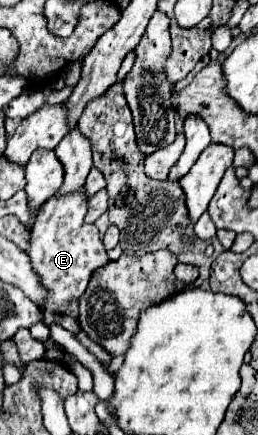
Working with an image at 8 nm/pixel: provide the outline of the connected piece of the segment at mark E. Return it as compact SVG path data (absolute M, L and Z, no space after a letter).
M79 190L69 196L53 196L39 212L33 232L31 232L31 246L27 256L31 258L31 266L39 276L39 284L47 290L47 298L41 308L41 322L47 326L59 324L71 334L79 334L79 298L83 296L91 274L103 268L109 258L99 238L99 230L95 224L85 222L87 214L87 196L85 190Z

